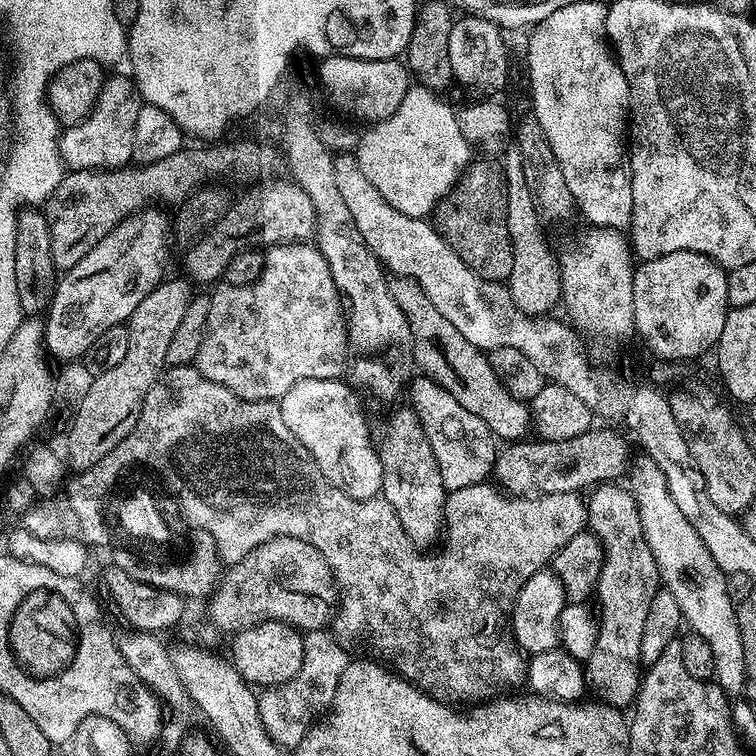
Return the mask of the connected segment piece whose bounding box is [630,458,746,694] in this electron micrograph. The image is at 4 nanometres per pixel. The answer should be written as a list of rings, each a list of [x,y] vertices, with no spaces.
[[[642,458],[631,469],[632,484],[630,491],[634,502],[638,506],[638,514],[642,518],[642,530],[646,534],[646,542],[650,542],[650,554],[654,554],[654,562],[658,566],[661,585],[678,601],[678,606],[684,615],[684,624],[695,635],[706,638],[706,643],[714,654],[714,666],[716,667],[715,683],[719,684],[725,692],[735,694],[746,685],[744,674],[744,659],[742,658],[742,634],[738,634],[738,618],[736,617],[736,604],[734,596],[728,593],[729,577],[714,562],[710,550],[706,550],[706,542],[698,538],[698,530],[686,522],[686,514],[678,510],[673,495],[670,494],[670,486],[666,484],[666,474],[649,458]]]

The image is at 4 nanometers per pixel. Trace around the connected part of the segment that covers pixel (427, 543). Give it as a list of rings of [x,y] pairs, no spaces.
[[[405,410],[397,416],[388,441],[381,443],[378,451],[382,462],[382,499],[394,506],[408,541],[416,548],[428,550],[445,531],[444,503],[448,492],[442,482],[442,470],[438,470],[438,458],[430,450],[430,438],[426,438],[426,430],[422,430],[415,412]]]

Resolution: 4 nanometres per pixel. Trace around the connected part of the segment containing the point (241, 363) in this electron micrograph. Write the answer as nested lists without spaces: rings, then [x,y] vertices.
[[[308,242],[271,245],[264,252],[264,269],[262,270],[262,274],[253,284],[247,284],[246,286],[220,286],[215,291],[211,293],[212,305],[210,306],[210,318],[206,326],[202,350],[198,350],[194,361],[196,369],[206,378],[210,378],[210,382],[218,382],[222,386],[226,386],[226,390],[238,394],[238,398],[242,398],[243,400],[274,400],[278,402],[284,397],[286,390],[290,390],[290,386],[294,386],[294,382],[309,380],[310,378],[335,380],[345,375],[346,361],[350,356],[346,304],[342,299],[340,289],[336,287],[336,283],[330,272],[330,266],[326,262],[326,258],[320,253],[319,248]]]

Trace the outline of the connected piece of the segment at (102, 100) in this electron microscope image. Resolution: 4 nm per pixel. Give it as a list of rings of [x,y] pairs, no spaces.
[[[109,75],[92,113],[82,122],[67,125],[59,133],[60,159],[69,169],[78,172],[125,167],[132,160],[134,126],[138,126],[138,110],[141,103],[140,91],[137,90],[131,75]]]

